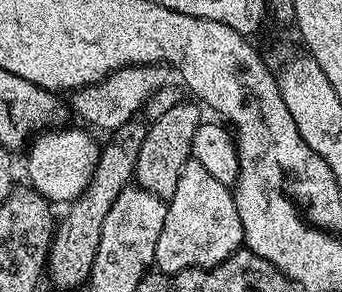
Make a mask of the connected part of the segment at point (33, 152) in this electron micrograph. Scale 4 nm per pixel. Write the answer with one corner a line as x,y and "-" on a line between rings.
52,128
42,131
26,151
30,189
37,191
42,198
46,198
52,204
58,202
70,204
79,198
85,192
89,180
93,180
93,172
99,159
101,146
98,141
95,143
94,133
86,129
83,129
84,131
67,129

